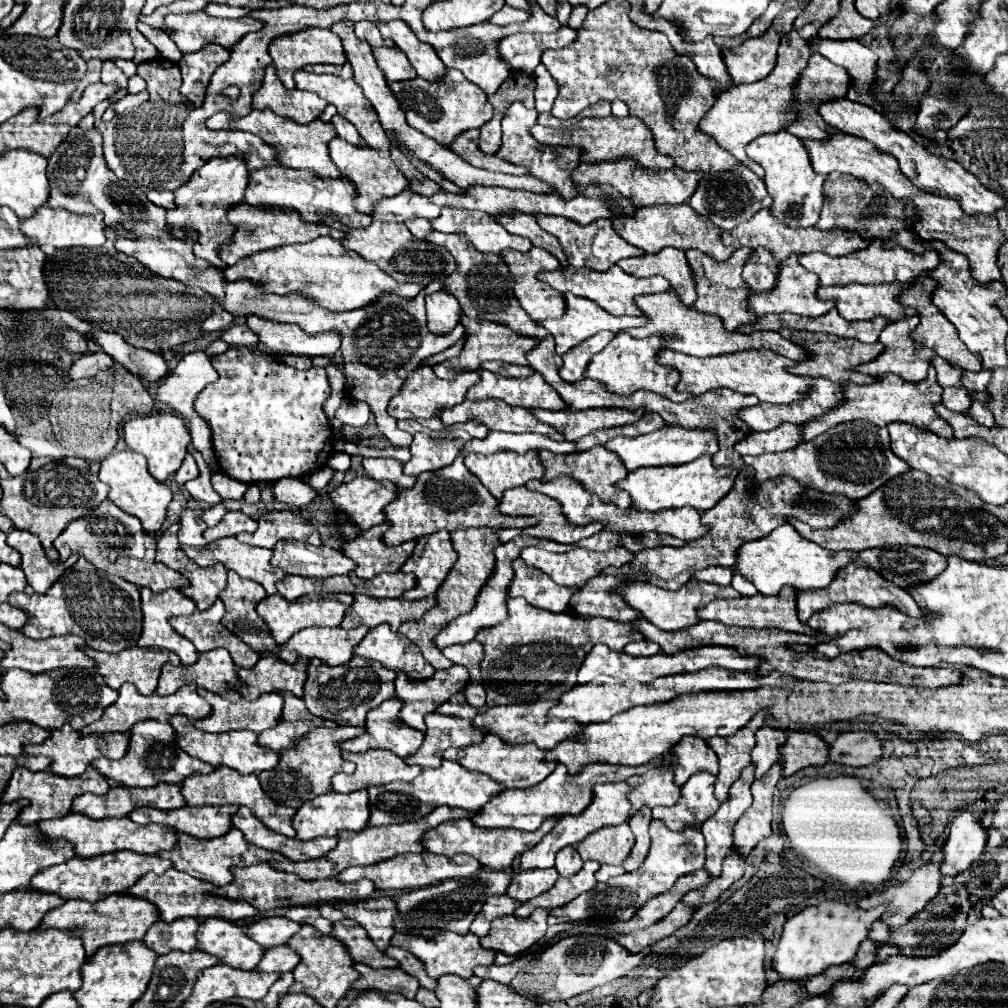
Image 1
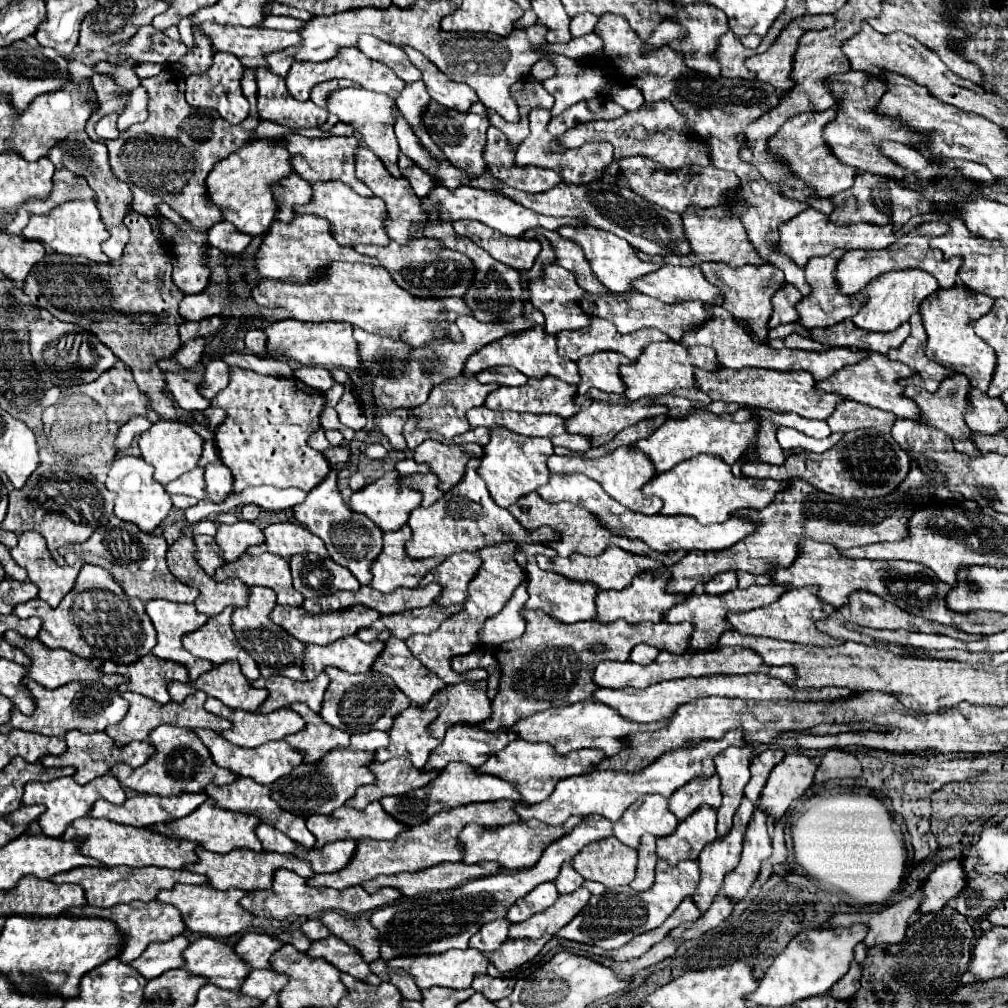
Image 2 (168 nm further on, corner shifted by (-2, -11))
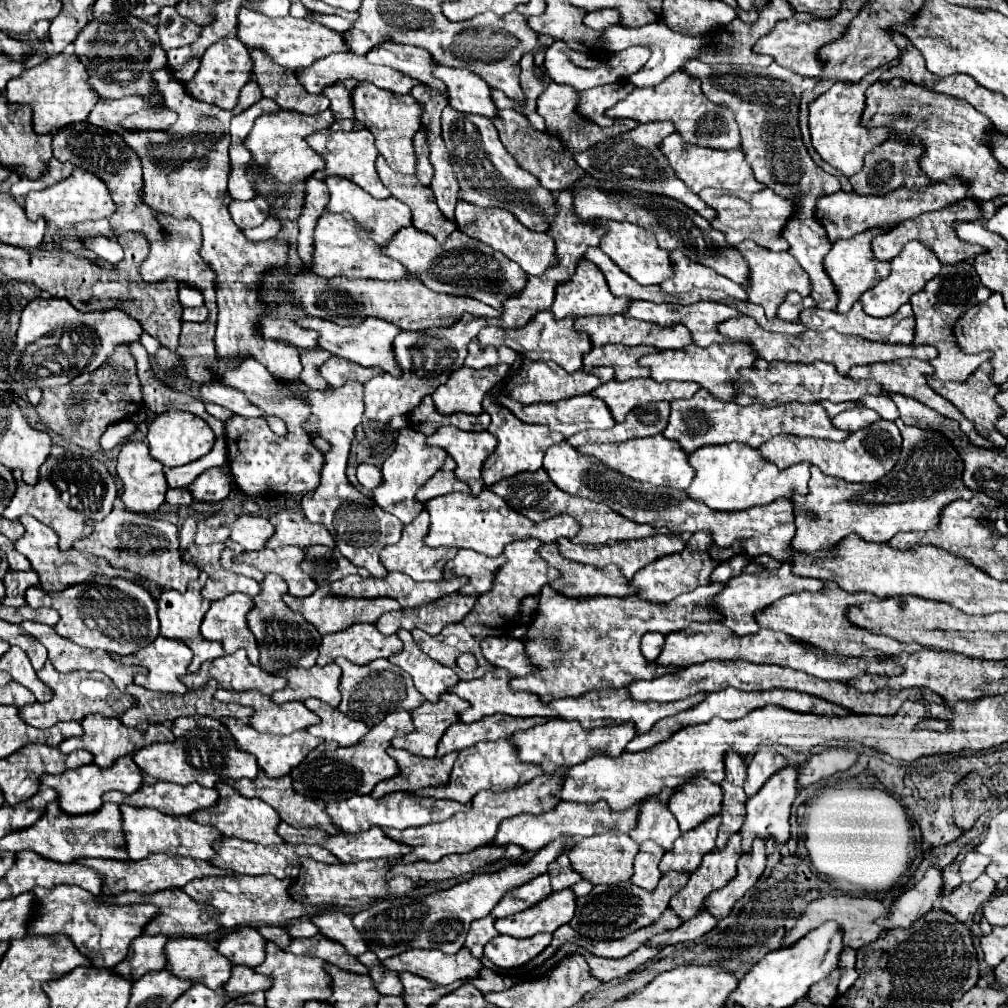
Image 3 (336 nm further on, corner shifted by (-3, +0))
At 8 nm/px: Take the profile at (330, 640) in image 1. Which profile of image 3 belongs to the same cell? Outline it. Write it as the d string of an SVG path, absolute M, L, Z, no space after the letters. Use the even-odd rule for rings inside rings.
M352 625L342 633L324 635L318 645L318 665L332 663L336 657L346 657L356 665L366 665L378 657L402 651L402 641L396 635L382 635L374 625Z

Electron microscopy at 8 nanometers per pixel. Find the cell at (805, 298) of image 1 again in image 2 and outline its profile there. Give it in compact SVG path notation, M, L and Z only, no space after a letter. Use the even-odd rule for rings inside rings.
M837 250L837 252L831 252L829 256L817 256L817 258L809 260L809 264L805 266L805 276L807 276L807 284L811 286L811 294L797 304L797 312L801 314L799 324L803 324L805 328L835 326L847 318L853 318L857 314L857 308L861 308L861 304L857 304L857 300L853 300L853 296L843 294L839 290L839 284L835 280L835 270L837 270L837 264L843 254L845 252Z

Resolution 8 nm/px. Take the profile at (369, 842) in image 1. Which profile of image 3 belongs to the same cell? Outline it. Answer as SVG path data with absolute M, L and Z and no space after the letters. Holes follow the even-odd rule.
M540 775L534 781L522 785L522 789L512 789L506 793L478 793L472 799L472 805L468 811L454 813L454 817L442 821L442 823L430 823L422 827L410 827L410 829L382 829L390 839L396 843L402 843L406 847L412 847L412 853L396 857L396 865L408 865L416 861L438 861L444 855L450 853L470 853L470 849L490 845L494 841L498 823L506 817L518 815L518 813L544 813L546 809L552 809L558 801L554 801L554 793L558 793L558 787L562 785L562 777L554 781L554 777Z

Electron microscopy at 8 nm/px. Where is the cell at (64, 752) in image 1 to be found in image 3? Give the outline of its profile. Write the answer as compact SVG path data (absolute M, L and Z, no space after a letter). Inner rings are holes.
M86 715L82 721L80 721L82 729L84 729L84 735L82 737L74 737L74 739L66 739L62 741L58 747L62 753L72 753L76 749L86 749L94 755L94 765L100 767L100 769L106 769L110 767L118 757L124 757L128 753L134 753L134 749L142 749L146 745L152 745L152 743L160 743L160 741L174 741L174 735L170 733L168 727L164 725L150 725L146 731L140 731L140 729L130 729L130 727L124 727L120 719L106 719L102 715Z

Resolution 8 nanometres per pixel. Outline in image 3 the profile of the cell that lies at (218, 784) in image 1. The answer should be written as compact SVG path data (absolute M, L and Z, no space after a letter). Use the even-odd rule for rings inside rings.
M258 771L256 779L238 779L238 781L236 781L236 779L226 779L226 783L230 783L240 795L258 797L258 799L266 801L266 803L280 815L280 819L286 821L288 825L294 825L294 827L298 827L298 829L302 829L302 827L312 827L312 829L320 829L320 831L324 831L324 833L328 833L328 835L338 833L338 829L334 827L334 823L332 823L330 817L326 815L322 801L306 801L304 797L298 797L298 795L292 793L292 789L290 789L290 775L272 779L272 777L268 777L266 773Z

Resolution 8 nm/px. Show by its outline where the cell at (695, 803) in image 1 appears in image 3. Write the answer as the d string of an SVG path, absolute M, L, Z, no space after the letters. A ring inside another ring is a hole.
M720 815L708 817L706 821L702 821L702 825L698 825L696 829L690 829L686 833L682 833L670 851L664 853L662 861L660 861L660 871L668 873L668 871L694 871L700 861L702 855L706 851L712 851L716 845L716 831L720 825Z

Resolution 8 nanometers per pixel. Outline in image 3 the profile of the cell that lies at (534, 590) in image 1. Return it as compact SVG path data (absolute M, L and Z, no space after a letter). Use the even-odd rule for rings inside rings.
M544 543L538 547L538 557L542 557L550 567L560 571L560 577L552 583L548 583L554 591L566 595L566 597L594 597L594 595L604 595L604 597L626 597L628 593L634 593L634 589L630 589L626 577L622 577L622 573L618 573L618 567L614 565L606 565L606 567L594 567L594 565L584 565L584 563L576 563L570 559L562 559L556 549L554 543Z

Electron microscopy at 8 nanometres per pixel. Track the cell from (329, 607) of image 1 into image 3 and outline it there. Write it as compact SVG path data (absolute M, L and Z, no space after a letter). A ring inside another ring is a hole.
M322 585L318 587L310 597L306 599L296 599L296 597L290 597L290 595L284 595L282 597L284 603L300 613L308 623L312 623L320 635L328 635L328 633L336 633L336 631L342 631L354 623L376 623L378 617L386 611L398 611L400 605L398 601L390 599L390 597L378 597L378 599L338 599L338 597L332 597L330 591L328 591L328 585Z

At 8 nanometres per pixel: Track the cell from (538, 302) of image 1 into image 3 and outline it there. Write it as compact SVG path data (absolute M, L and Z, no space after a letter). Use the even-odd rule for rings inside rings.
M580 259L576 265L574 275L570 277L570 281L560 283L556 287L556 297L552 303L552 313L554 317L562 319L568 315L574 317L586 317L586 315L614 315L614 313L622 313L626 309L628 301L626 299L618 299L610 293L610 289L606 289L606 279L602 277L602 273L598 271L598 267L586 259Z

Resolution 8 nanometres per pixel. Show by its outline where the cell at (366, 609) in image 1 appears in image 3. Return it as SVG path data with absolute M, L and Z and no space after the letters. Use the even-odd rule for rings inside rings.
M452 593L452 595L442 597L440 601L420 605L418 609L400 609L400 611L384 613L376 621L376 627L384 635L392 635L398 629L412 631L414 627L418 627L430 635L436 635L446 625L462 621L462 617L466 617L466 613L470 613L474 603L476 603L474 595Z

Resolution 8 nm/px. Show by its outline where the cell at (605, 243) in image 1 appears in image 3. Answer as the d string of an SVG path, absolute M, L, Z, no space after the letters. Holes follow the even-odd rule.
M602 221L606 227L606 235L600 241L600 249L634 281L640 285L656 285L662 283L664 279L672 277L672 263L666 251L658 249L652 233L646 233L646 229L632 225L632 223L620 223L620 221Z

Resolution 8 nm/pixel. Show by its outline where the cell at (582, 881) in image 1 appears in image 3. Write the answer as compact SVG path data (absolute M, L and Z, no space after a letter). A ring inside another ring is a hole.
M562 889L562 891L548 895L538 905L522 911L522 913L498 919L496 929L500 933L516 937L516 939L526 939L526 937L532 937L532 935L544 933L544 931L554 933L560 925L564 925L572 919L574 909L576 909L574 891Z

